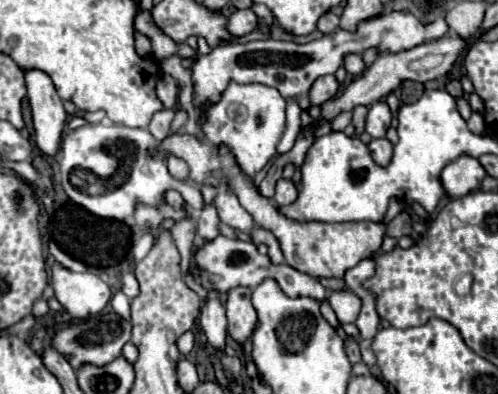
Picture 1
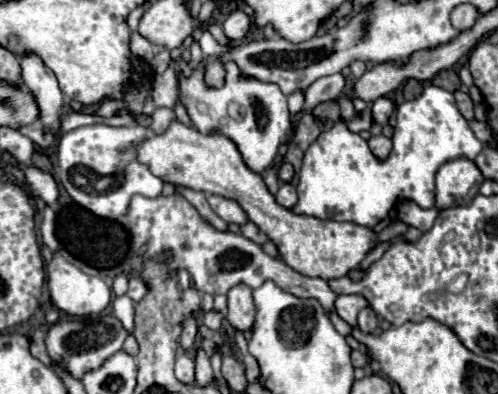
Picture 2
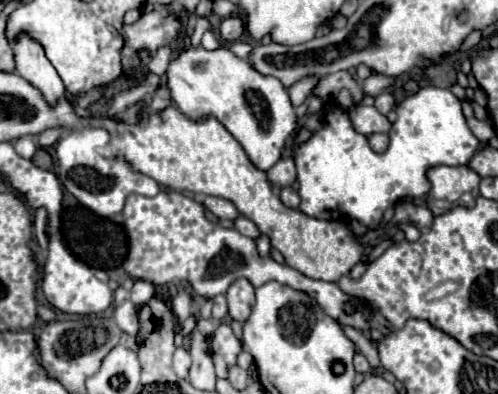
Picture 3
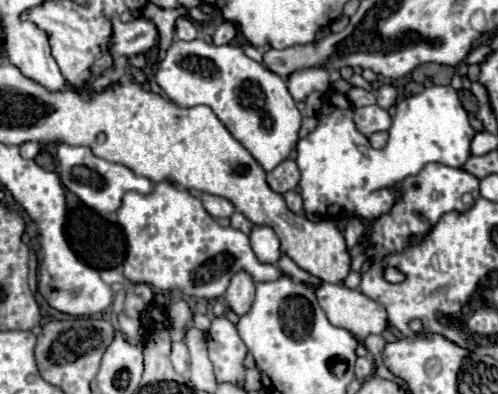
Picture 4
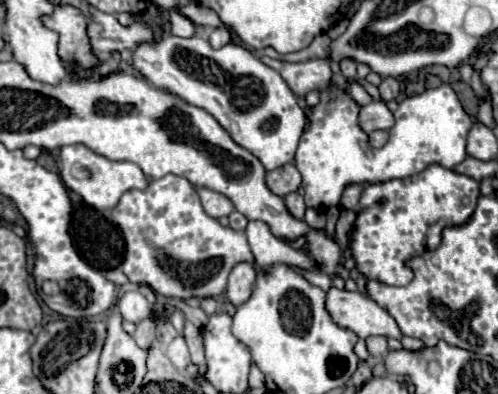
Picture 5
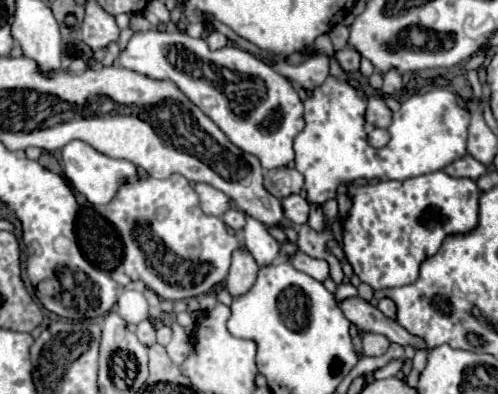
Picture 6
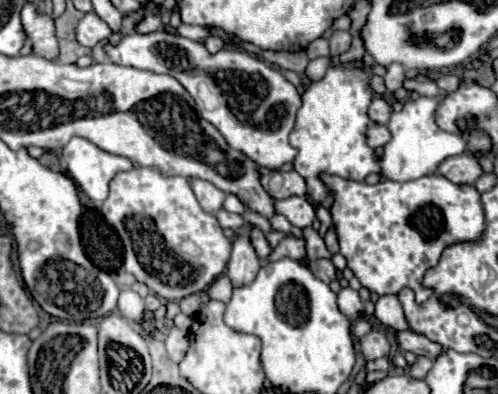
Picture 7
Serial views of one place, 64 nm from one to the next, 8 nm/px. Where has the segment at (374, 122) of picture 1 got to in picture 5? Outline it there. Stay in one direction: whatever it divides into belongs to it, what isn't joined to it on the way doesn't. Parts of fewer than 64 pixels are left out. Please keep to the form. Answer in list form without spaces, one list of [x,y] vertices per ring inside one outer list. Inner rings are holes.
[[[388,76],[388,78],[382,80],[378,90],[382,94],[382,100],[394,100],[398,96],[398,92],[400,92],[400,82],[394,76]]]

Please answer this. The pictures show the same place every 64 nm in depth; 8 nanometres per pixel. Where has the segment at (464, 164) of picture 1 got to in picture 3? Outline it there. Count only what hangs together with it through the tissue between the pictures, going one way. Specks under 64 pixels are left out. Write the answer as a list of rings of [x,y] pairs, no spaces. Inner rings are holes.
[[[432,166],[426,172],[430,182],[430,192],[424,198],[424,206],[430,208],[434,216],[444,214],[452,206],[462,206],[462,194],[470,192],[478,196],[480,176],[468,166]]]

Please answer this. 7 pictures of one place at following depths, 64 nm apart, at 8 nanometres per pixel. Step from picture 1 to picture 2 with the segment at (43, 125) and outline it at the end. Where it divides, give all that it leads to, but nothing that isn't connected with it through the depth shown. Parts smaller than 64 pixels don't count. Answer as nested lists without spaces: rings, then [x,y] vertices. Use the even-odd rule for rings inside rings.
[[[24,54],[20,58],[22,66],[22,82],[36,96],[36,104],[40,106],[40,122],[50,128],[52,122],[58,120],[60,108],[64,104],[62,90],[54,72],[40,60],[36,54]]]

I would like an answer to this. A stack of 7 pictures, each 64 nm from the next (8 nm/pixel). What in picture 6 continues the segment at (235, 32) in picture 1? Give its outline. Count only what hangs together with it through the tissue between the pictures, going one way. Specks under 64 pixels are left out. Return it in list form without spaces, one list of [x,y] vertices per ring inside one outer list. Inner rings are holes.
[[[212,30],[212,32],[208,34],[208,38],[206,38],[206,42],[208,42],[208,46],[210,46],[210,50],[218,50],[218,48],[224,48],[224,46],[228,44],[228,38],[226,38],[224,34],[220,34],[220,32],[216,32],[216,30]]]

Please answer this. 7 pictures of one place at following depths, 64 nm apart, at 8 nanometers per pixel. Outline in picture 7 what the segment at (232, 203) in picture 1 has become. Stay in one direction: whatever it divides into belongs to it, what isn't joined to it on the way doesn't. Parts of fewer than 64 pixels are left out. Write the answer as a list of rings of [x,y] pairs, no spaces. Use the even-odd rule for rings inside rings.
[[[192,178],[190,186],[192,186],[192,190],[194,190],[194,194],[196,194],[198,202],[200,202],[200,206],[206,212],[214,214],[216,210],[222,208],[222,202],[224,202],[226,194],[222,190],[218,190],[214,184],[210,184],[206,180],[200,180],[200,178]]]

